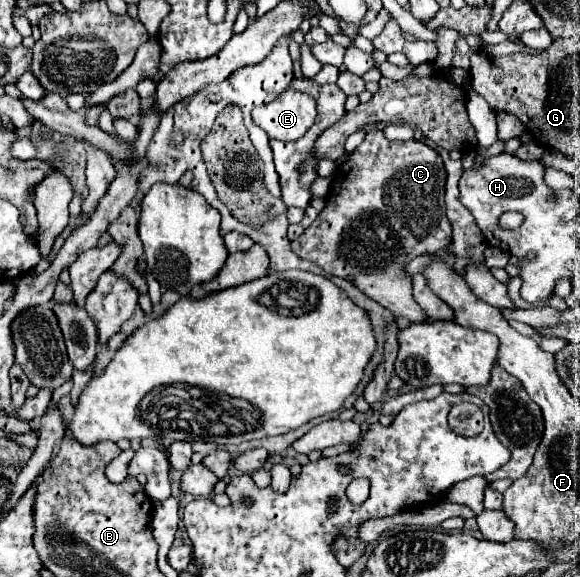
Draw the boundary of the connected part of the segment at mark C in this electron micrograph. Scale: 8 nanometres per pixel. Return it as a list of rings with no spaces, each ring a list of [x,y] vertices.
[[[379,128],[369,130],[365,140],[351,152],[351,156],[337,166],[331,182],[323,212],[317,220],[291,242],[291,250],[309,262],[321,266],[327,274],[353,282],[363,294],[389,308],[395,318],[405,324],[427,322],[427,314],[413,302],[411,274],[405,272],[407,264],[423,254],[435,254],[451,242],[451,224],[445,216],[445,168],[441,156],[419,140],[391,142]]]

